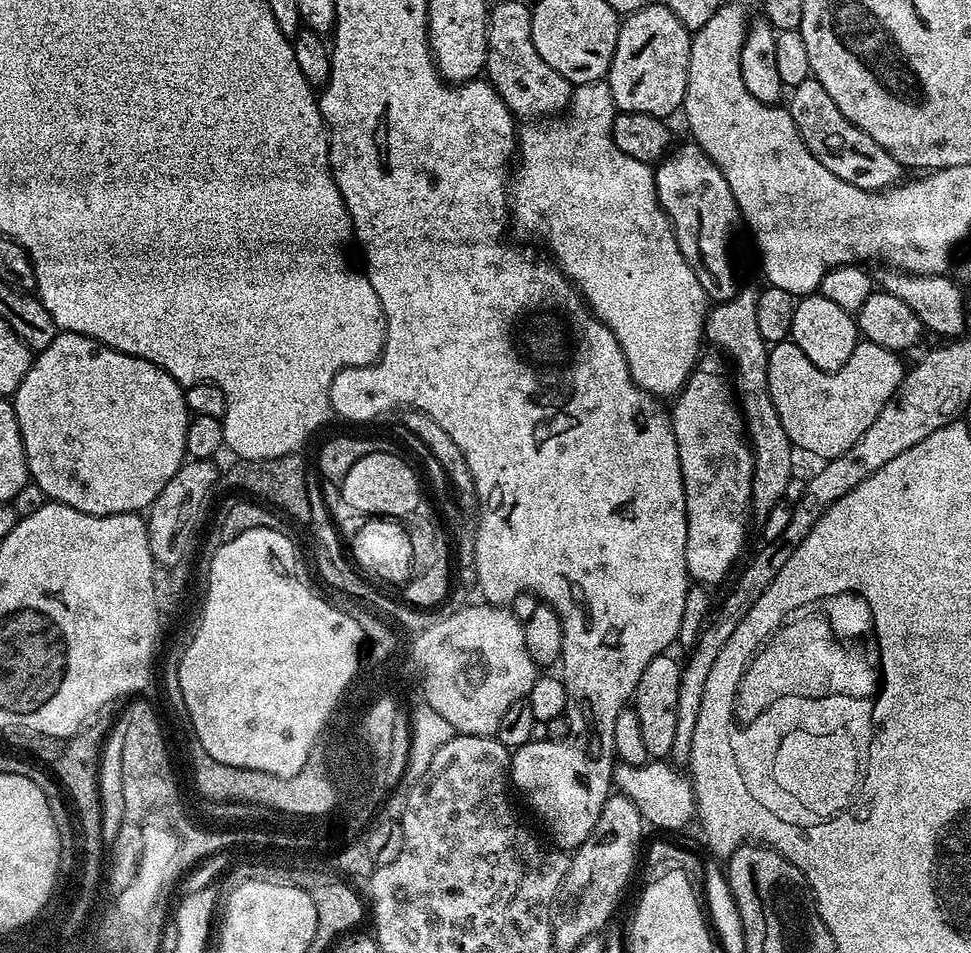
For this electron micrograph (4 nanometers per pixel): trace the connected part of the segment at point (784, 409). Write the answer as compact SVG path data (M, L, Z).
M791 339L781 340L769 349L767 358L767 390L778 411L782 428L797 451L818 456L821 460L840 457L873 425L885 403L894 395L904 380L906 371L893 349L865 340L857 341L855 350L838 371L826 372L815 366L802 348Z

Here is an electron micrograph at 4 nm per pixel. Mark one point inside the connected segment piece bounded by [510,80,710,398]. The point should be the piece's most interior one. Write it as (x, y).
(597, 209)

